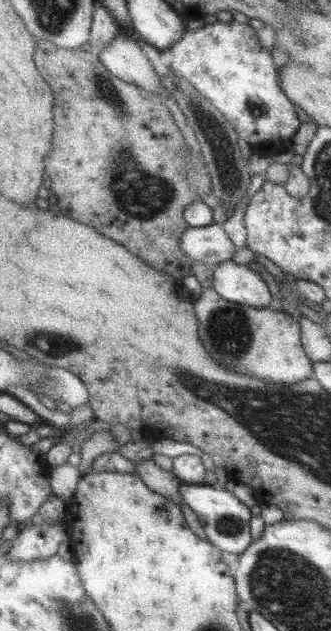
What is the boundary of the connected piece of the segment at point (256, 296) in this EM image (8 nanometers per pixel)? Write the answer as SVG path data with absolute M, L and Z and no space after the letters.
M230 260L211 268L211 288L222 299L255 308L275 305L275 299L270 295L266 282L254 270Z

